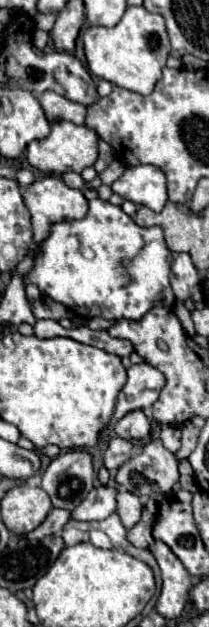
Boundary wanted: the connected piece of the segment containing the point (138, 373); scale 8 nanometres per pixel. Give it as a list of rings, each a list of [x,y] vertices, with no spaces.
[[[144,362],[132,364],[128,368],[128,382],[118,394],[116,410],[114,410],[108,426],[102,430],[100,440],[106,442],[110,438],[110,434],[114,432],[116,422],[122,416],[126,416],[128,412],[150,408],[158,400],[164,384],[166,384],[166,376],[160,370],[156,370],[154,366],[148,366]]]

